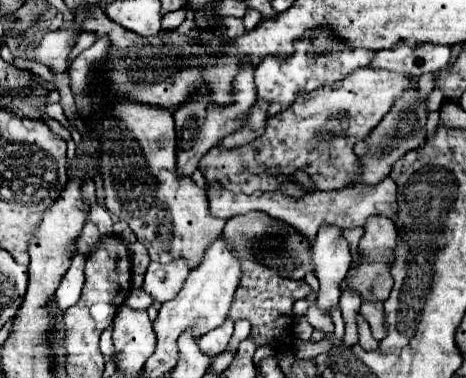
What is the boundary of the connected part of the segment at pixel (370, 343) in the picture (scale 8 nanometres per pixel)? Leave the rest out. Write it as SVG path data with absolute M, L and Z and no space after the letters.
M361 314L357 316L357 322L359 322L359 346L363 350L377 350L379 342L371 336L371 328L369 328L369 324L365 322L365 318Z

